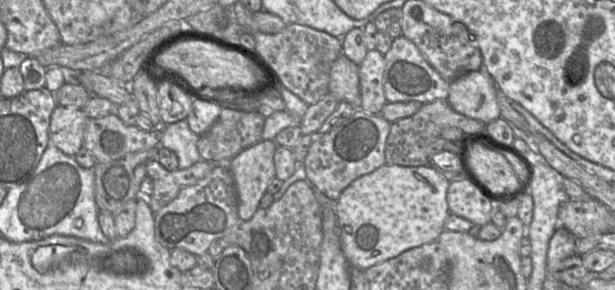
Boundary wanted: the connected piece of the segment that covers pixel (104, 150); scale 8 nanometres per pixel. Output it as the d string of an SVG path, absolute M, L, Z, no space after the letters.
M109 115L89 119L83 147L95 157L97 164L101 164L160 147L162 138L162 127L144 131L135 125L124 124L117 115Z

